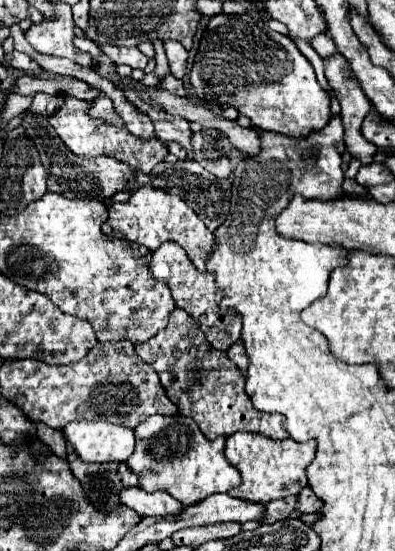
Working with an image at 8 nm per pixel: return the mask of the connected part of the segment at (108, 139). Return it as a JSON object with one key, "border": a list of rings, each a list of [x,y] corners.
{"border":[[[67,98],[63,108],[49,116],[49,124],[55,128],[57,136],[65,142],[65,146],[77,154],[77,156],[85,156],[85,158],[95,158],[95,156],[111,156],[119,162],[129,164],[131,168],[135,168],[137,172],[149,174],[159,162],[163,162],[163,158],[167,156],[167,146],[165,142],[153,138],[153,140],[141,140],[137,136],[133,136],[127,128],[117,128],[113,124],[105,124],[101,120],[91,120],[89,118],[89,104],[75,100],[75,98]]]}

